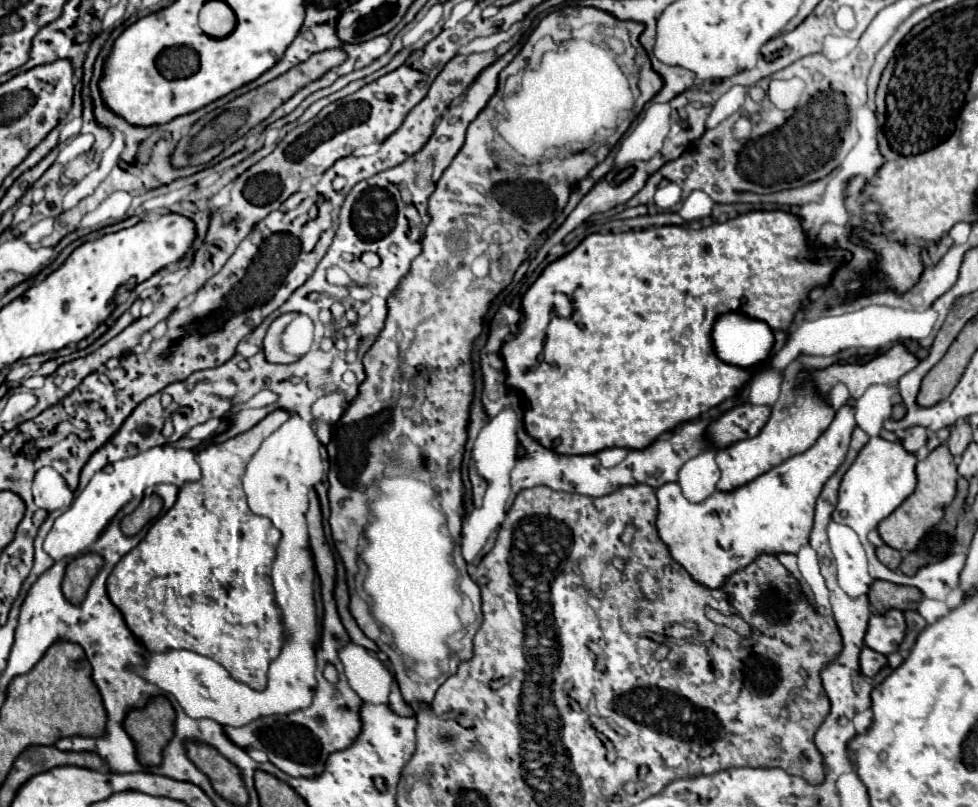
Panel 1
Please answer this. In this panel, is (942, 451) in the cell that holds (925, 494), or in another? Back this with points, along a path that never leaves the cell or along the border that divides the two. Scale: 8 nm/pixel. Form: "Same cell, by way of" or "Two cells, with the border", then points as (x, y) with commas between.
Same cell, by way of (928, 493)

